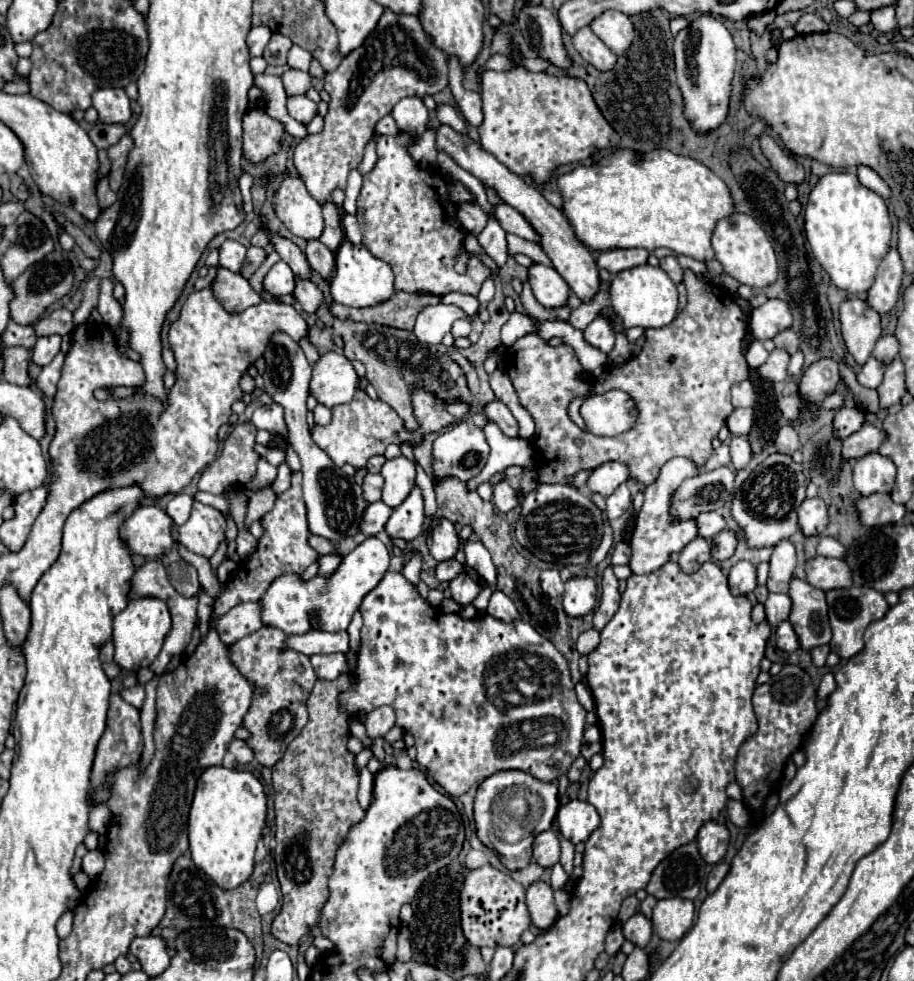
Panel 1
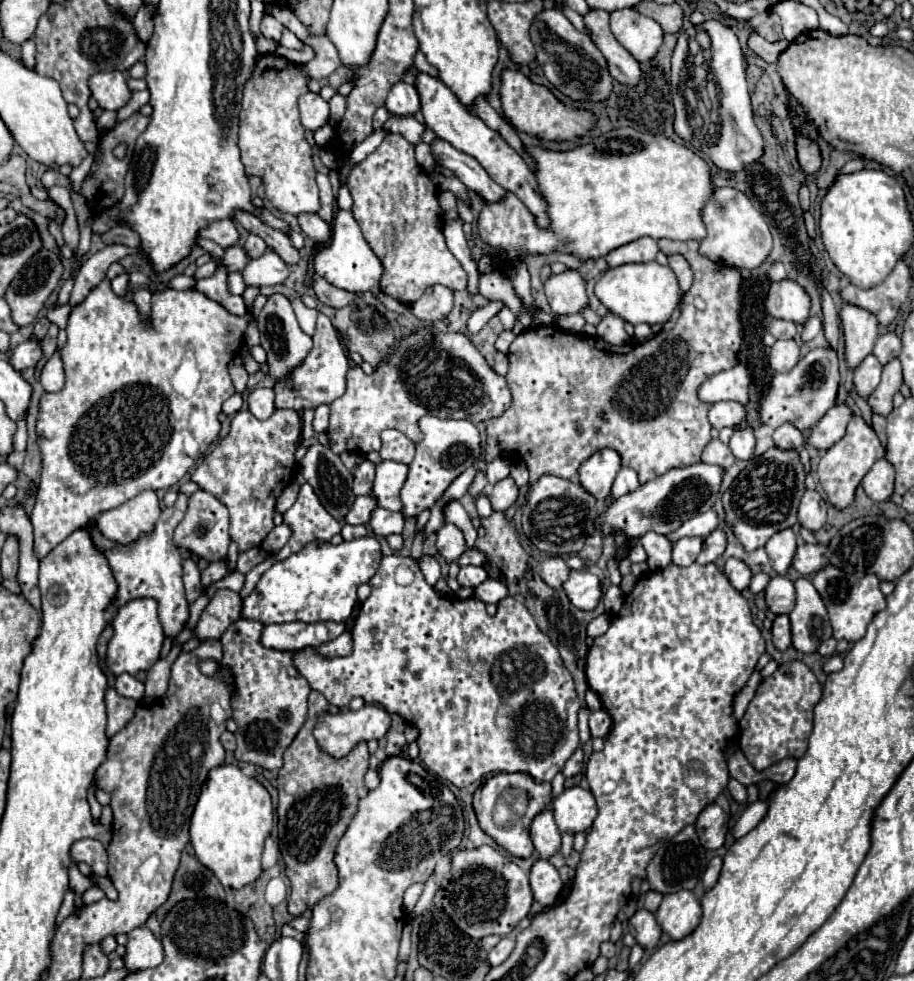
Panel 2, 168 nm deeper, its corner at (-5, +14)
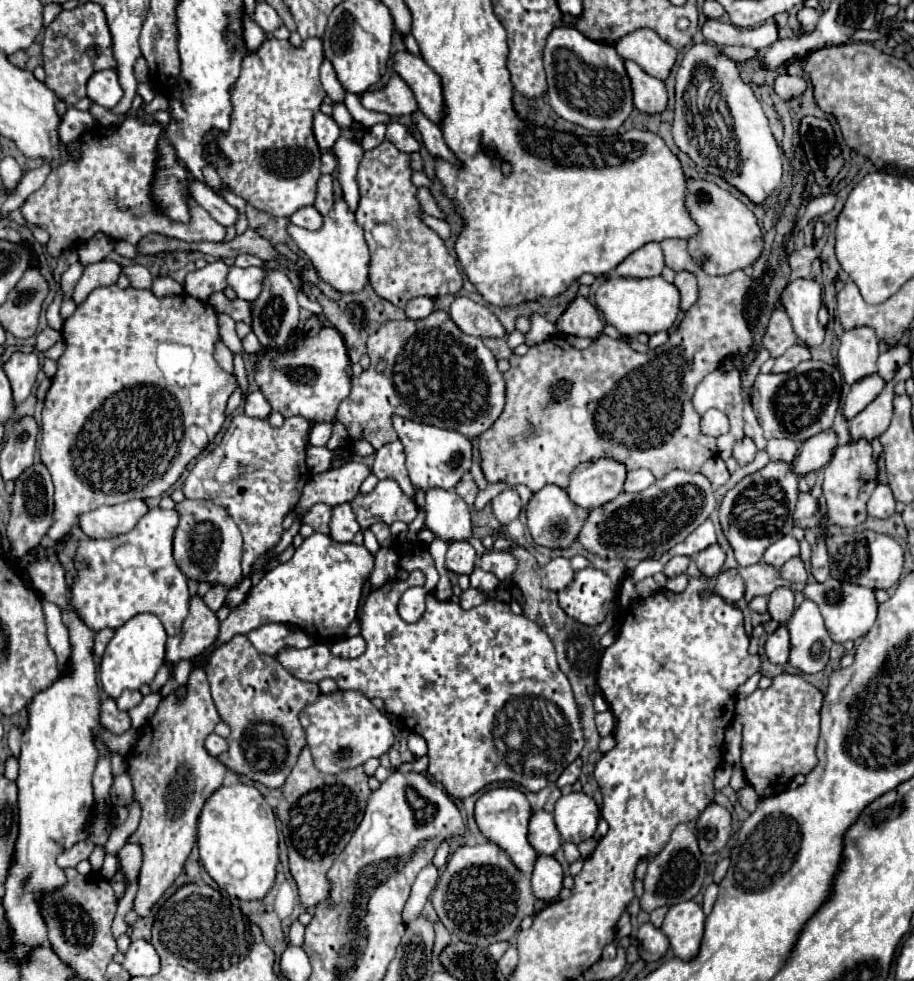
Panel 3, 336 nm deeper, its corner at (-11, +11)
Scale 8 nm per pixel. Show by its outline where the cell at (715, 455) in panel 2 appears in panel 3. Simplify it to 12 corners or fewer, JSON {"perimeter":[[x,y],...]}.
{"perimeter":[[720,457],[708,459],[700,473],[718,489],[730,473]]}

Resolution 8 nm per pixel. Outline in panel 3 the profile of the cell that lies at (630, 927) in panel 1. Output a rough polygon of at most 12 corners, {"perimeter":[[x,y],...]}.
{"perimeter":[[652,923],[640,927],[640,955],[648,963],[668,951],[666,935]]}

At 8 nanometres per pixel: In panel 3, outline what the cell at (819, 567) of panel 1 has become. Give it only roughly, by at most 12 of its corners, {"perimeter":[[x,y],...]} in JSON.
{"perimeter":[[800,557],[784,563],[780,569],[780,577],[786,581],[804,583],[808,577],[806,565]]}

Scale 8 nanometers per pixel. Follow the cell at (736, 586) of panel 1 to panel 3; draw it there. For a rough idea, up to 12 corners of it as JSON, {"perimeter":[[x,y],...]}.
{"perimeter":[[736,569],[722,571],[714,589],[724,601],[734,603],[744,597],[742,577]]}

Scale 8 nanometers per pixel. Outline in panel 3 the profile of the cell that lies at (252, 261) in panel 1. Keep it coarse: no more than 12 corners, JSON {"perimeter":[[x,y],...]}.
{"perimeter":[[208,263],[186,275],[184,291],[206,301],[224,291],[228,267]]}

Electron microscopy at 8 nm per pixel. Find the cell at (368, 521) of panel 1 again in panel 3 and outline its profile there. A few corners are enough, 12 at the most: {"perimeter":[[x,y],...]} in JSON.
{"perimeter":[[350,503],[332,509],[330,537],[350,543],[360,531]]}

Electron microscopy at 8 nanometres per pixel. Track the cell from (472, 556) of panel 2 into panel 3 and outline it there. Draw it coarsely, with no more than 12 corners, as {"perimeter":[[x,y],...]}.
{"perimeter":[[488,551],[478,563],[500,581],[512,577],[518,561],[508,551]]}

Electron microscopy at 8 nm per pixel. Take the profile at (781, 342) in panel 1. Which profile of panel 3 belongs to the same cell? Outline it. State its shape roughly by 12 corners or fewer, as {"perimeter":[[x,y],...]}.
{"perimeter":[[774,309],[762,347],[780,357],[798,343],[786,311]]}

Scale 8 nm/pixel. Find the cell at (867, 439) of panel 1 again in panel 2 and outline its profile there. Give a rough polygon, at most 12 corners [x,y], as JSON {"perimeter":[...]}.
{"perimeter":[[854,414],[818,464],[836,508],[884,458],[874,428]]}

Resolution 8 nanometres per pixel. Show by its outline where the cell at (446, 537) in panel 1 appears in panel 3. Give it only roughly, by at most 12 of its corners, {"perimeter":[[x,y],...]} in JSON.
{"perimeter":[[452,541],[446,567],[456,575],[470,575],[476,551],[468,541]]}

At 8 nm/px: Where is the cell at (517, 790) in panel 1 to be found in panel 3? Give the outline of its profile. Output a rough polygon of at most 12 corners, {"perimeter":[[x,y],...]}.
{"perimeter":[[512,787],[476,801],[480,833],[530,873],[538,853],[528,843],[532,809]]}

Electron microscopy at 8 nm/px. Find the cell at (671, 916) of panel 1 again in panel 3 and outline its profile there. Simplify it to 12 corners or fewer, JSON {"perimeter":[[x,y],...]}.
{"perimeter":[[672,905],[662,923],[674,955],[692,961],[704,933],[702,907]]}

